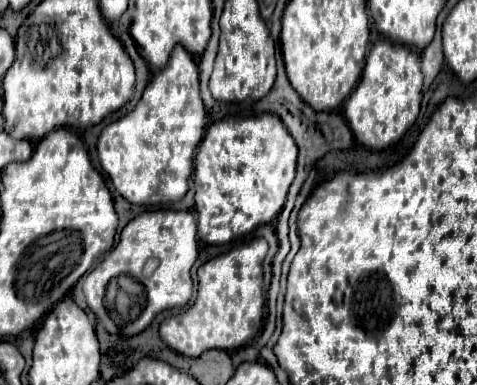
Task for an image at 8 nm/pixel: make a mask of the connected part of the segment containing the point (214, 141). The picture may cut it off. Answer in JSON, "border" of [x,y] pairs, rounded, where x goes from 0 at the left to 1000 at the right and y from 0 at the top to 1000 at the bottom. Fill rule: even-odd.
{"border":[[[553,291],[528,306],[474,301],[440,322],[428,348],[428,364],[411,384],[407,410],[407,543],[413,564],[413,610],[434,636],[463,636],[486,629],[545,582],[566,577],[595,535],[604,488],[621,457],[621,369],[600,338],[587,301],[570,291]]]}

